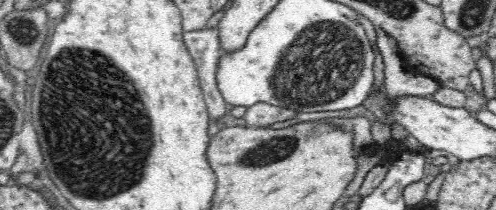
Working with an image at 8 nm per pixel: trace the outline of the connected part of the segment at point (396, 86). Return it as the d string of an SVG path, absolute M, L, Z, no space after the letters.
M374 25L376 43L383 55L385 63L385 87L389 99L397 96L435 95L442 90L442 84L435 78L427 75L415 75L405 69L401 61L401 53L395 39L389 36L381 27Z

